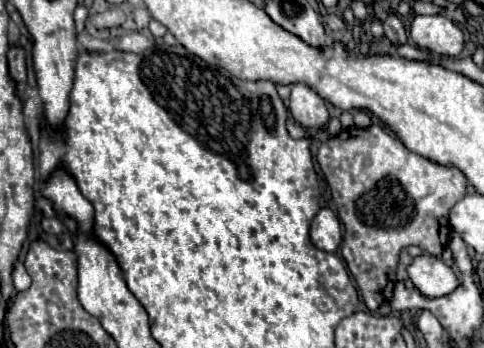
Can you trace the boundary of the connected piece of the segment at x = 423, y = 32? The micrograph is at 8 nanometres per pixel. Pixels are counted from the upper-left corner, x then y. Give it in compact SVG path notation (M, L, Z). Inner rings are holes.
M415 16L411 24L411 40L421 48L439 56L455 58L463 50L463 32L447 16Z

